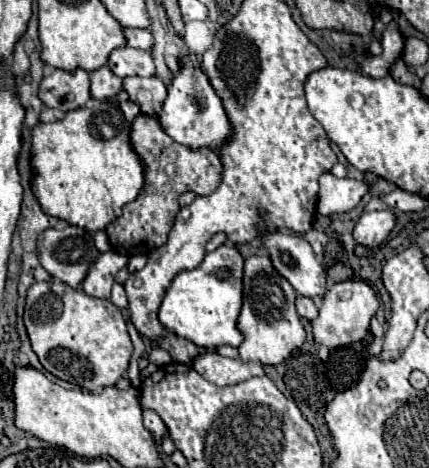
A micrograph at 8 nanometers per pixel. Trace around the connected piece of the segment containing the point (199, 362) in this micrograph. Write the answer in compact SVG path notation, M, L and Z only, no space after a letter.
M207 352L198 356L193 362L193 368L199 374L205 375L211 383L221 383L221 385L235 385L255 375L263 375L263 367L259 363L227 359L216 352Z

